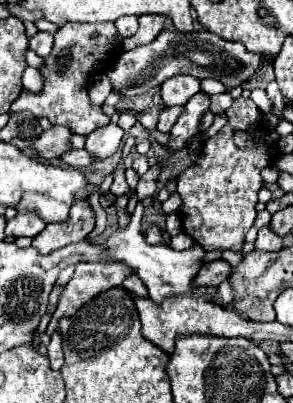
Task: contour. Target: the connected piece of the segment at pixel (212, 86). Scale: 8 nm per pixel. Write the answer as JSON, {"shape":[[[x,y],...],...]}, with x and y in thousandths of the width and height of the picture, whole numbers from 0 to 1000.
{"shape":[[[730,194],[693,196],[683,203],[683,221],[717,238],[775,228],[775,218],[751,199]]]}

